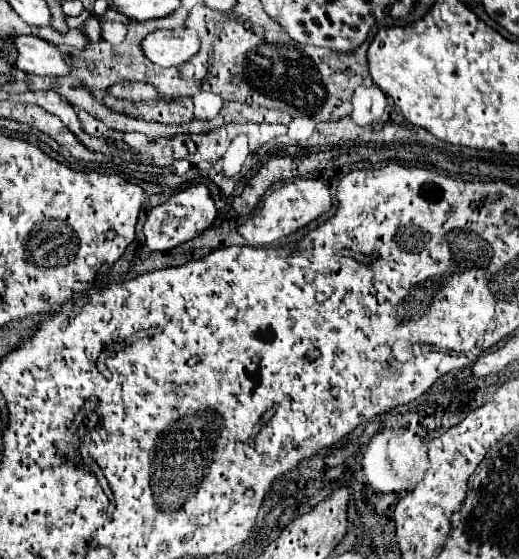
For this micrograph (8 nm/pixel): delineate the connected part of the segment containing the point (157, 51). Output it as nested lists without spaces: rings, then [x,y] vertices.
[[[194,29],[154,31],[142,41],[146,57],[160,67],[176,67],[192,59],[200,51],[200,37]]]

